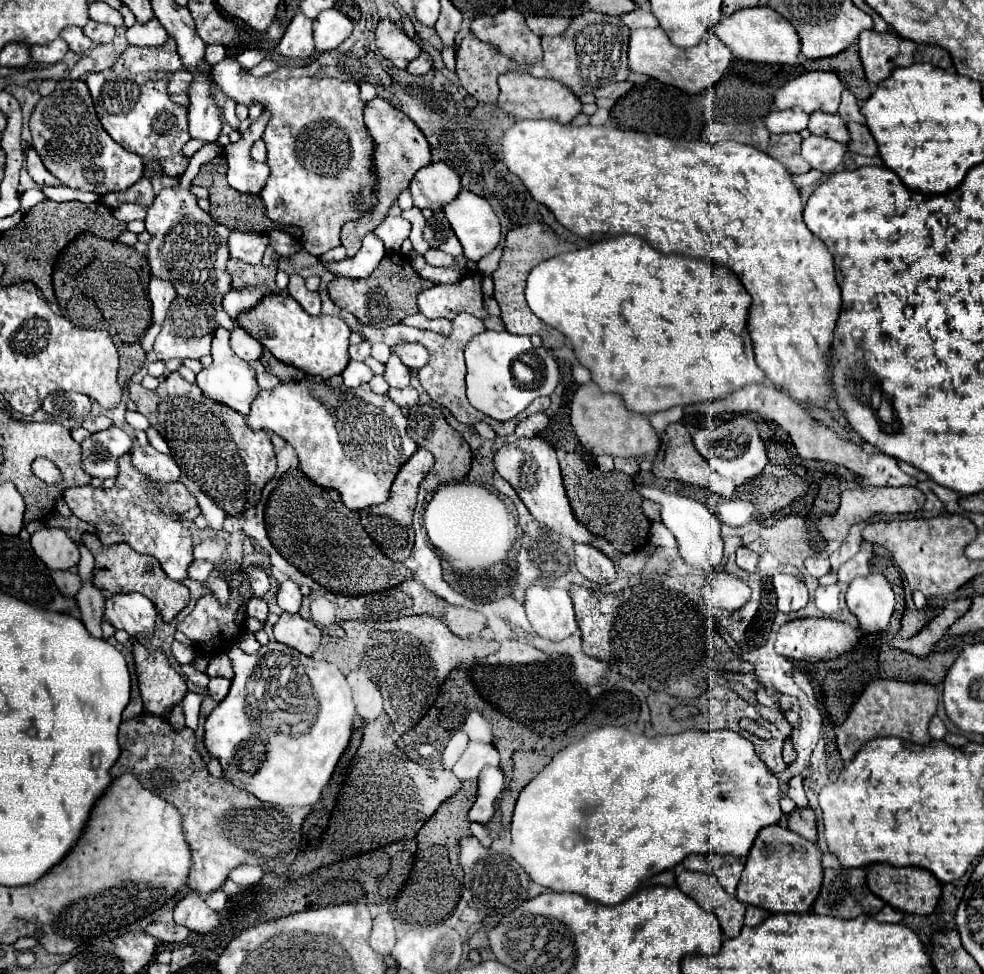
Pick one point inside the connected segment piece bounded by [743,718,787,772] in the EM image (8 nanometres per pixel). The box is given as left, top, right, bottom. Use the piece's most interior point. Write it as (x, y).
(769, 750)

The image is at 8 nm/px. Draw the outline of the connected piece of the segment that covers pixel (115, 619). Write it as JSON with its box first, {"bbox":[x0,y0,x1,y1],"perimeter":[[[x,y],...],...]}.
{"bbox":[103,594,157,636],"perimeter":[[[113,594],[105,598],[103,620],[131,636],[151,636],[155,618],[157,610],[153,602],[141,594]]]}

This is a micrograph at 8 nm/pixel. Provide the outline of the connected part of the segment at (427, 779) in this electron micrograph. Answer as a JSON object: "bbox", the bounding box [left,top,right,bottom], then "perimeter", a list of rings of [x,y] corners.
{"bbox":[289,714,461,878],"perimeter":[[[387,714],[363,728],[363,742],[351,762],[345,788],[341,788],[337,806],[331,814],[327,838],[317,850],[301,854],[293,864],[289,878],[307,874],[319,866],[347,860],[401,840],[413,840],[435,810],[461,788],[461,780],[451,770],[429,770],[407,758],[393,738],[393,724]]]}

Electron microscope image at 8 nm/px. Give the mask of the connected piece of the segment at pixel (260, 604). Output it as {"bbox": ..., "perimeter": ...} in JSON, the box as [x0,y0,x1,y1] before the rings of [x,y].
{"bbox":[247,598,267,622],"perimeter":[[[251,598],[249,604],[247,604],[247,616],[259,620],[259,622],[265,622],[267,620],[267,604],[261,600],[261,598]]]}

